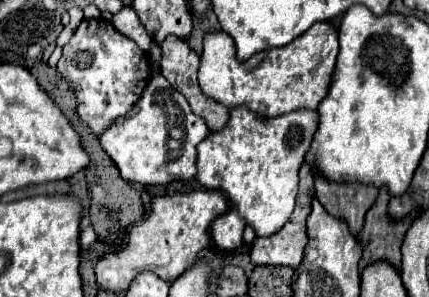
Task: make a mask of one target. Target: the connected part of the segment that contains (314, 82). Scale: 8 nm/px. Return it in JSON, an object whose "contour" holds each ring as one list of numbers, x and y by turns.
{"contour":[[319,21,289,45,269,49,255,65,253,59,247,61,245,71,245,63,241,63,235,55,233,39,225,31,207,31,203,39,199,85,201,91,217,103,229,109,247,105,251,111,263,117,277,117,295,109,317,109,329,91,337,53,337,29,327,21]]}

